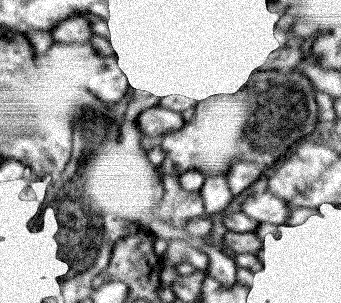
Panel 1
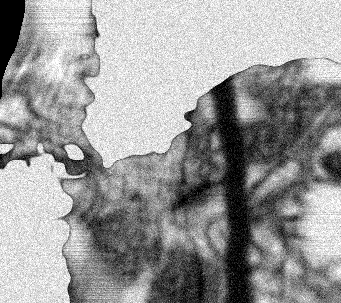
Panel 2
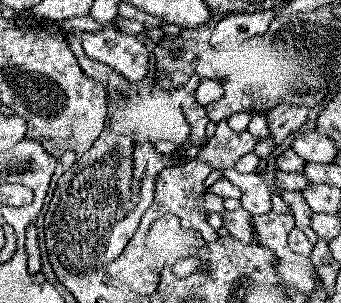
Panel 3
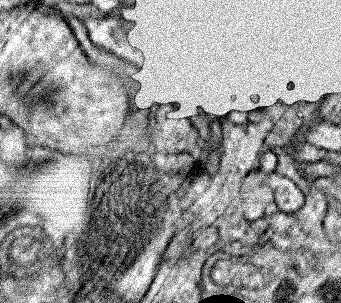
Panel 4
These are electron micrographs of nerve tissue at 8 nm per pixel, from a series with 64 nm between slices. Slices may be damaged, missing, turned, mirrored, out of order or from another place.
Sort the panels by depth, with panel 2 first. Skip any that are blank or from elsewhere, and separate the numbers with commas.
2, 4, 3, 1

